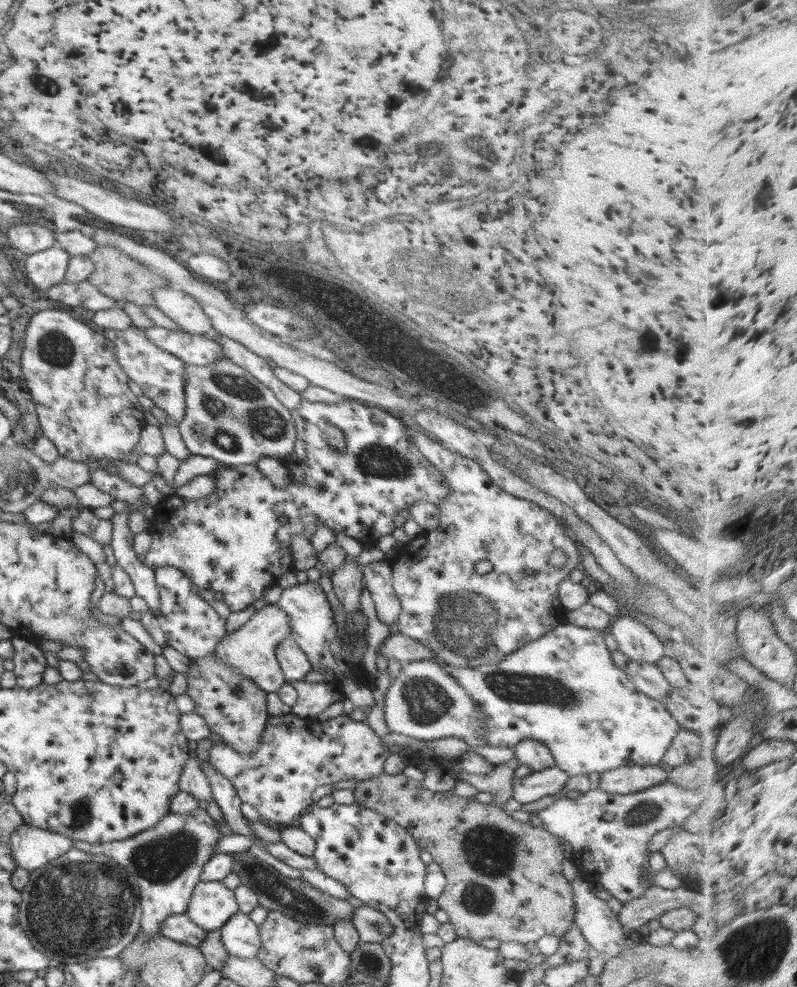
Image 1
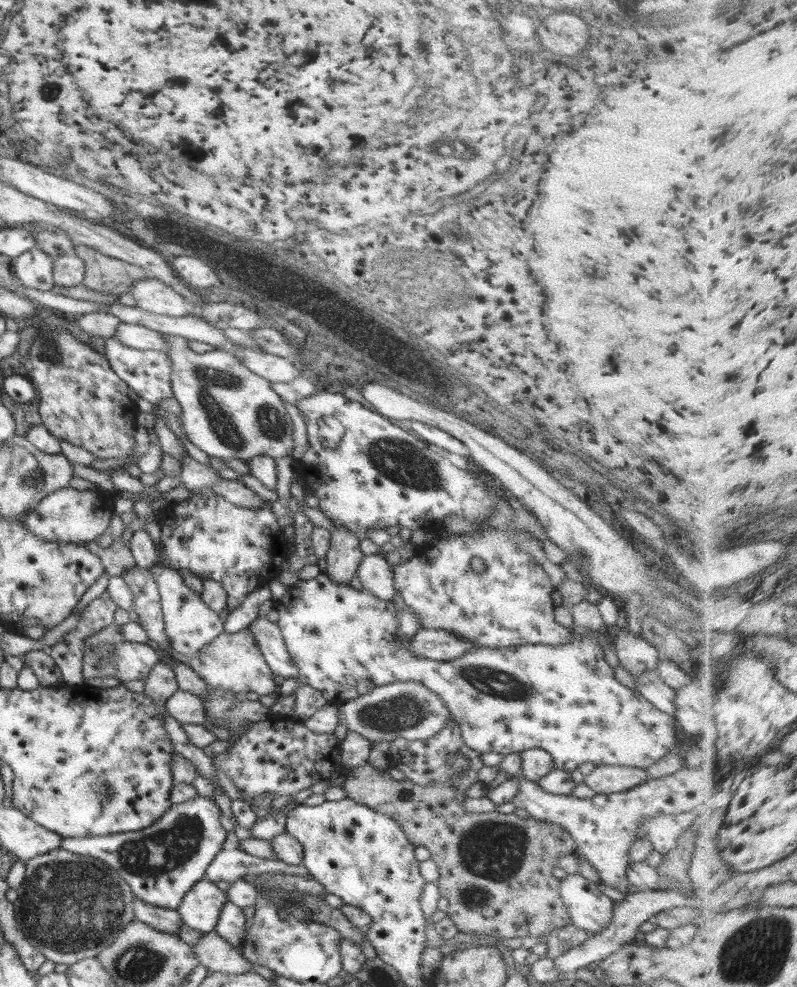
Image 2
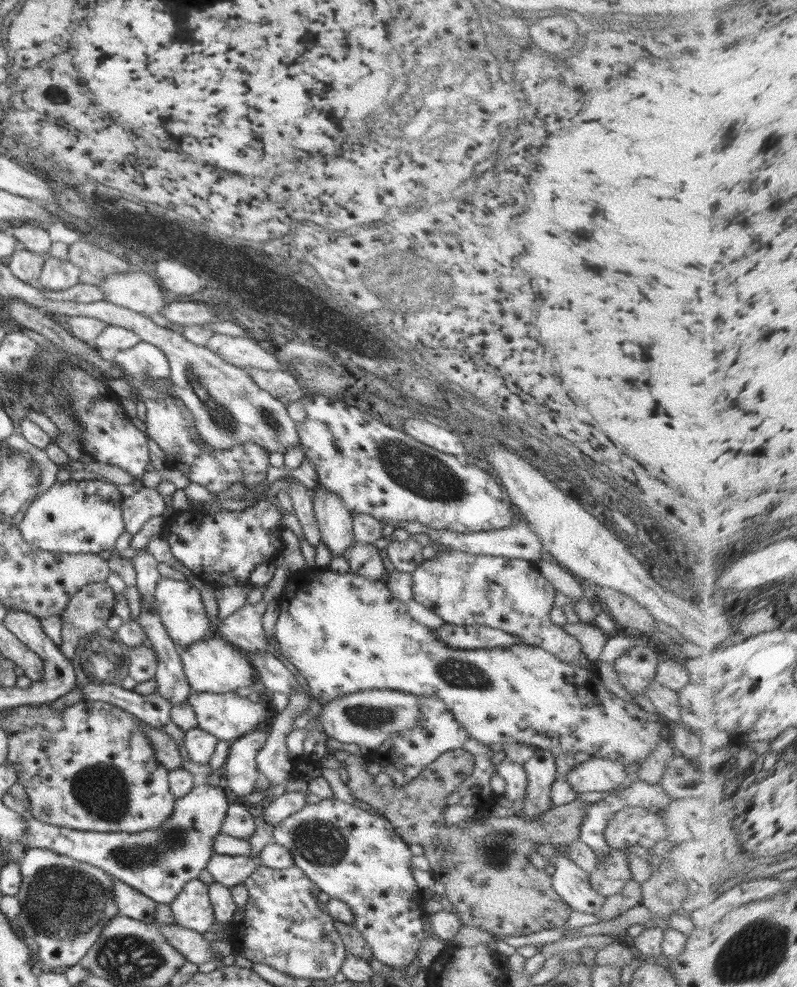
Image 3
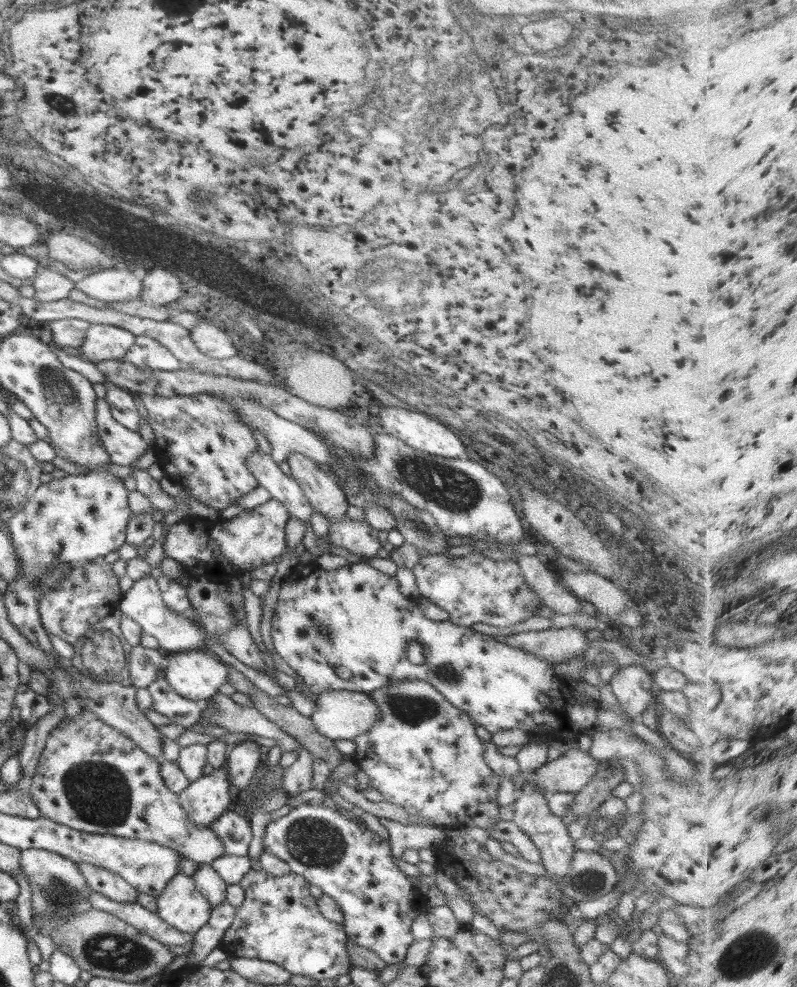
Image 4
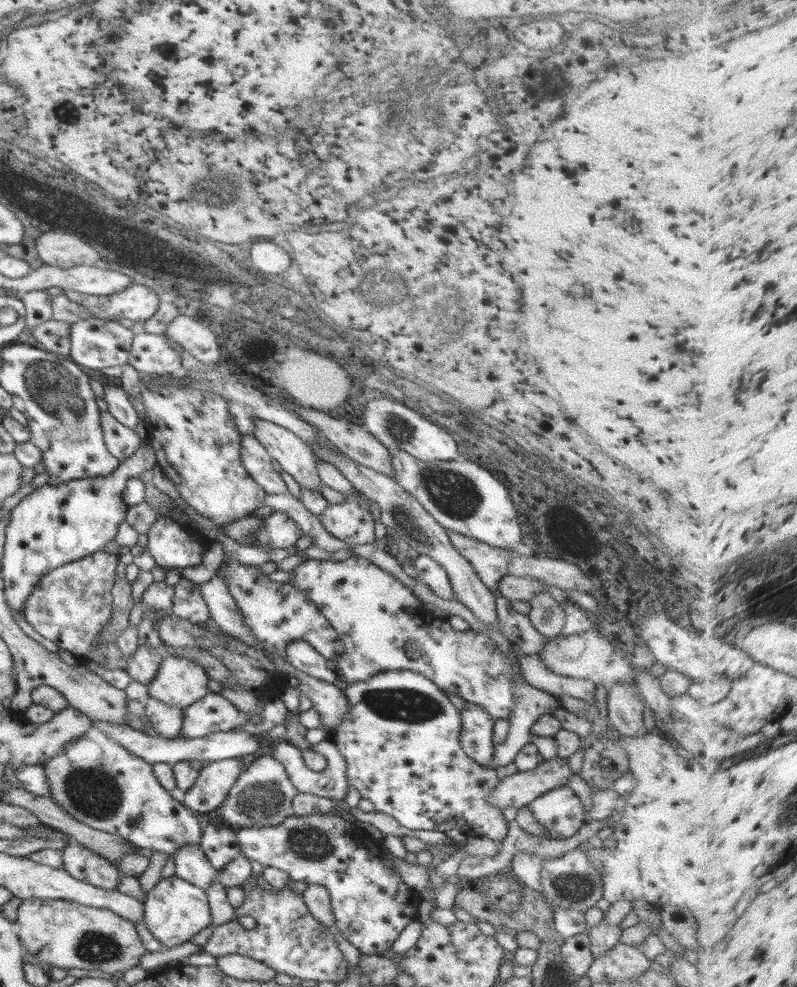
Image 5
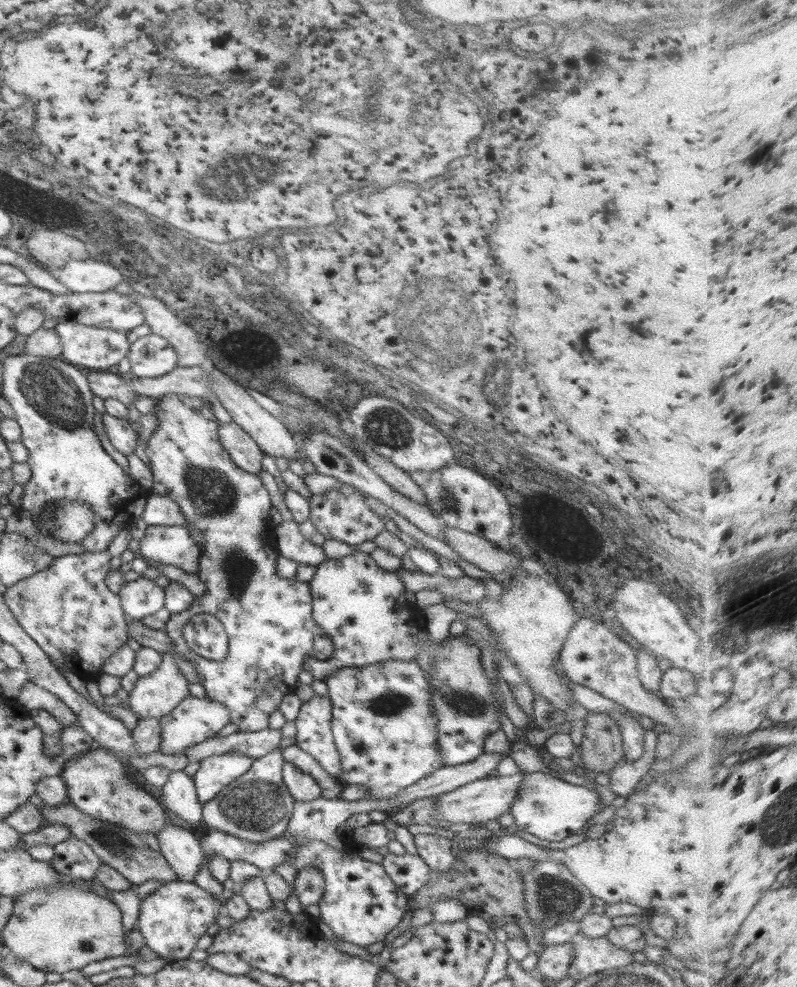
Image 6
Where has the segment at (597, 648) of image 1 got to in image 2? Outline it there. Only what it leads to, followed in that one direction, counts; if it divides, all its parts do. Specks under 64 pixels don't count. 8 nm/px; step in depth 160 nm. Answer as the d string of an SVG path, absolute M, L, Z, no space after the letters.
M316 572L314 576L304 574L298 581L289 587L286 594L280 598L273 600L273 608L278 611L279 620L277 625L281 630L285 645L292 658L296 661L299 668L300 679L320 691L324 698L328 699L328 705L340 706L346 700L356 699L364 694L370 693L373 688L395 682L418 681L427 686L432 693L442 699L444 706L448 708L449 716L460 726L463 742L472 750L478 753L495 752L498 754L508 755L514 753L522 753L524 750L532 748L540 748L548 752L553 757L553 769L570 771L577 770L580 764L592 763L598 767L599 765L615 765L626 766L632 768L648 769L658 760L664 758L670 751L676 750L678 739L681 735L675 723L675 718L668 716L664 712L660 712L648 700L644 699L637 691L633 691L629 687L622 685L614 678L614 669L606 663L604 659L604 651L601 644L592 637L574 633L569 643L550 646L544 643L522 645L516 647L476 647L464 653L456 660L448 662L430 660L429 658L420 658L411 652L411 638L400 639L396 635L400 621L396 617L396 608L393 601L380 600L376 595L368 590L354 589L349 584L338 584L334 582L324 572Z

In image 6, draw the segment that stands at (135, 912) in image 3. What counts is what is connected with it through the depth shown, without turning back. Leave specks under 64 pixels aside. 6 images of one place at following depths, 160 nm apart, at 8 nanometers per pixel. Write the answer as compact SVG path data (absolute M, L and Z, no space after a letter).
M74 836L56 845L54 852L55 856L51 862L53 868L73 878L95 879L96 871L102 863L92 848L86 845L86 842Z

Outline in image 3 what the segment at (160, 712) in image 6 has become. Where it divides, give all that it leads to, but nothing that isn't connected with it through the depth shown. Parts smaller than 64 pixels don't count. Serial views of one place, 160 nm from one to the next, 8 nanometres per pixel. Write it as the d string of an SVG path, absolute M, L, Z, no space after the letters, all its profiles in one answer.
M216 634L193 642L187 648L179 649L186 680L192 693L223 694L235 692L237 688L253 688L257 672L236 646Z

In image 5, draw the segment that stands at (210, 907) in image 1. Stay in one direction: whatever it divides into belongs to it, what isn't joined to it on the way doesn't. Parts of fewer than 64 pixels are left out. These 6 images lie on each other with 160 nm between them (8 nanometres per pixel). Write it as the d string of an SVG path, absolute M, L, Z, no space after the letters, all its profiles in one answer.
M162 877L146 894L142 902L144 922L151 934L160 941L162 949L188 942L200 930L212 924L211 910L205 890L183 878Z

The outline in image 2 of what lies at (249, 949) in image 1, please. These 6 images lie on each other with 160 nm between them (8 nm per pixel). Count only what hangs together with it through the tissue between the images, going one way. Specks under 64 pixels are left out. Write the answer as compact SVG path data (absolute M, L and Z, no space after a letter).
M227 900L220 911L214 932L233 947L245 946L243 941L247 939L246 920L247 918L242 909Z

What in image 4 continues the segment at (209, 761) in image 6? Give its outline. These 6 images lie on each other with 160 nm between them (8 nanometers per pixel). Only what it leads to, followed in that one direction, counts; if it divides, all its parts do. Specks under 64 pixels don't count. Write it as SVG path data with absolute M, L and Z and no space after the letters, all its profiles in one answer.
M225 767L188 784L178 795L185 813L198 828L208 827L230 806L231 780Z

